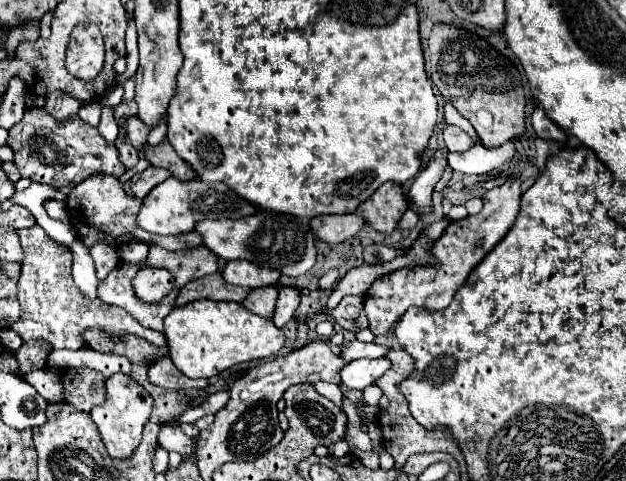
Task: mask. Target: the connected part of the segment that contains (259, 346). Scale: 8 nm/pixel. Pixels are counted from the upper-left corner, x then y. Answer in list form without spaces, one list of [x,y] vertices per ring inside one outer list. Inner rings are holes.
[[[198,299],[172,309],[164,319],[164,337],[172,363],[190,379],[212,379],[238,363],[272,357],[286,341],[282,329],[270,319],[248,311],[242,303],[212,299]]]

